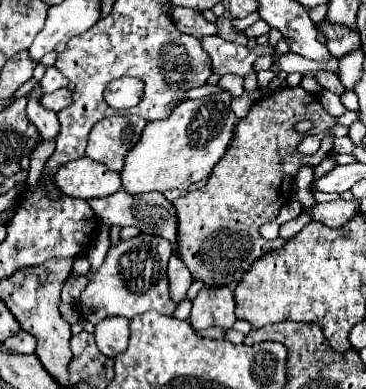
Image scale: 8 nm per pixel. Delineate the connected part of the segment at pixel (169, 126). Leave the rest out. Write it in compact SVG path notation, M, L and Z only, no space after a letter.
M219 93L203 99L183 101L169 119L147 123L135 149L127 153L121 169L123 189L131 195L169 189L187 189L191 183L205 179L215 163L223 157L237 123L231 111L231 95Z

